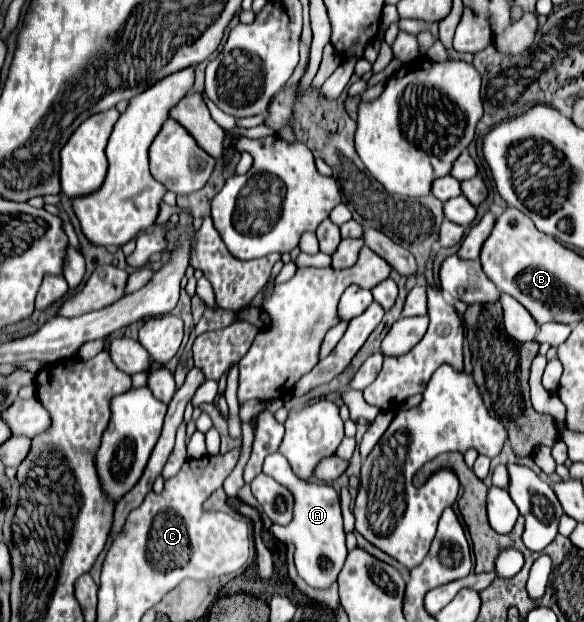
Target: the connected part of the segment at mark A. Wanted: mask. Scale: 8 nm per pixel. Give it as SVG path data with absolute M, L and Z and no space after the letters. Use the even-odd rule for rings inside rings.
M279 454L267 456L263 464L263 474L275 478L279 484L287 486L295 496L295 510L293 510L293 522L286 526L272 525L270 531L283 543L295 545L295 566L299 576L317 590L327 590L331 584L335 584L345 558L347 558L347 546L345 546L345 530L343 530L343 518L341 518L341 506L339 496L329 484L307 484L305 480L297 478L289 466L289 462Z

